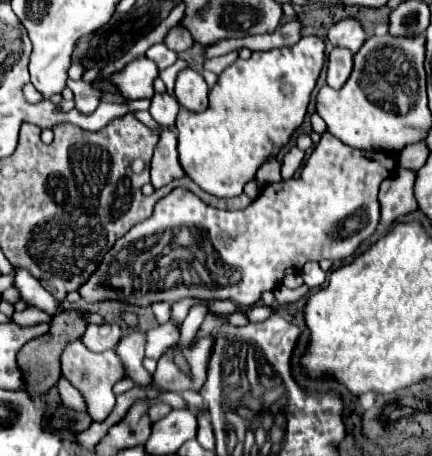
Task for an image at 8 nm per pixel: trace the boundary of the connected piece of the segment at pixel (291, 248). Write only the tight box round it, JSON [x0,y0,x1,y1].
[79,132,397,306]

